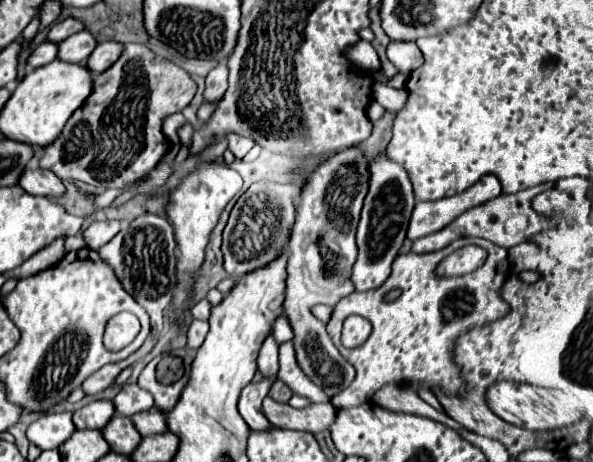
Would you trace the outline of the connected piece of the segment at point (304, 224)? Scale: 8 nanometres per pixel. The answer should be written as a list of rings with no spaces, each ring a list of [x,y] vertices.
[[[347,147],[317,165],[301,187],[297,203],[297,221],[293,225],[295,233],[289,241],[291,255],[287,261],[289,277],[283,309],[295,331],[293,343],[301,371],[329,397],[335,397],[343,387],[353,381],[355,369],[335,349],[325,331],[325,323],[317,321],[309,313],[309,307],[317,303],[335,305],[339,299],[355,291],[349,277],[357,257],[355,229],[363,199],[369,189],[369,177],[369,159],[359,147]]]

